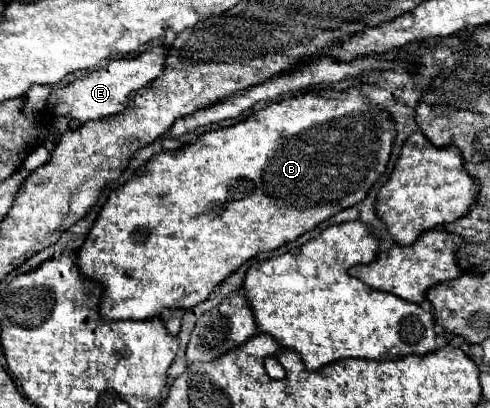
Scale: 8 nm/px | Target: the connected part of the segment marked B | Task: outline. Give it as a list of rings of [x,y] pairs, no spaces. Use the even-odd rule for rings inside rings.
[[[321,89],[321,91],[305,91],[305,93],[299,93],[285,101],[271,103],[271,105],[263,107],[261,111],[249,115],[247,121],[239,121],[237,125],[231,125],[231,127],[219,127],[215,131],[207,131],[191,145],[185,145],[177,151],[163,151],[163,153],[155,155],[143,167],[139,167],[127,183],[123,183],[121,187],[117,187],[109,193],[105,205],[101,207],[97,219],[93,221],[89,235],[85,237],[85,243],[77,251],[77,265],[79,265],[81,273],[87,279],[93,279],[101,285],[101,303],[99,303],[101,319],[105,319],[105,321],[123,321],[123,319],[145,321],[145,319],[159,317],[165,309],[187,311],[187,309],[199,305],[201,301],[205,301],[209,297],[209,293],[227,275],[231,275],[237,267],[241,267],[251,257],[255,257],[263,251],[279,249],[281,245],[295,241],[299,235],[311,231],[321,221],[333,217],[341,209],[353,207],[359,201],[363,201],[367,191],[373,187],[373,183],[385,171],[393,139],[395,139],[393,119],[383,109],[369,105],[359,89],[349,89],[349,91]]]

